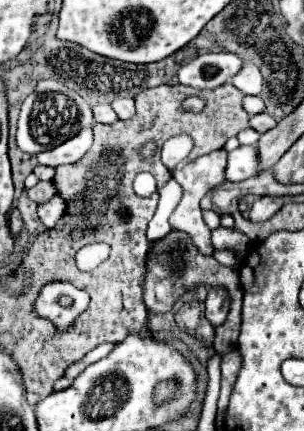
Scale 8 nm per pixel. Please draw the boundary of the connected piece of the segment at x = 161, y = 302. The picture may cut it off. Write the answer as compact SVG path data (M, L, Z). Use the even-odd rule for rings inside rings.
M170 231L164 239L152 243L148 259L146 259L146 281L144 281L144 303L150 311L164 313L174 307L174 303L186 293L190 285L202 283L208 287L224 287L226 293L230 295L230 315L226 321L215 328L209 328L210 322L203 316L198 330L203 332L196 335L202 339L204 344L212 346L219 354L228 353L235 346L240 330L240 307L242 307L242 287L238 281L238 273L232 271L230 267L220 265L214 257L202 257L194 243L188 243L188 235L182 231Z

